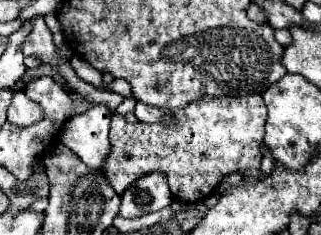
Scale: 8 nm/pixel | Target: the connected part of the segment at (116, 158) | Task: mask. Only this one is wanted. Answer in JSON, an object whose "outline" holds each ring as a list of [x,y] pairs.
{"outline":[[[202,95],[196,101],[190,101],[186,107],[164,109],[174,117],[174,125],[168,123],[134,123],[130,125],[122,115],[112,115],[110,127],[110,153],[104,161],[102,173],[108,183],[114,187],[118,195],[134,183],[144,173],[162,171],[168,177],[170,191],[174,199],[194,203],[212,195],[220,181],[230,173],[244,173],[250,169],[260,169],[262,161],[262,139],[264,139],[264,123],[266,123],[266,105],[262,95],[246,95],[246,97],[210,97]]]}

